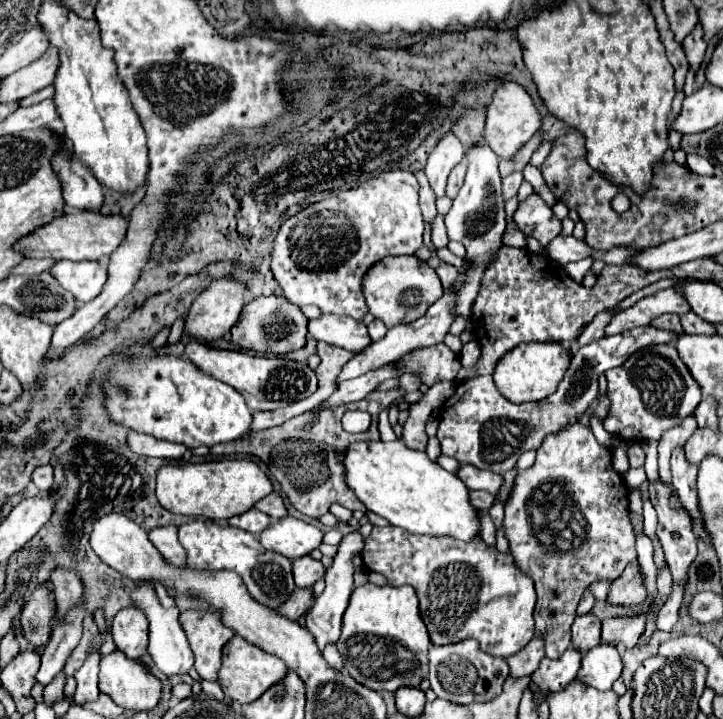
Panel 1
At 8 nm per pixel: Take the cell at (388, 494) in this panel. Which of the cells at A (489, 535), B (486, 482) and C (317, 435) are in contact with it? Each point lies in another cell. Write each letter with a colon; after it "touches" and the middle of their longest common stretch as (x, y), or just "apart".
A: touches (479, 523)
B: touches (462, 481)
C: touches (345, 471)

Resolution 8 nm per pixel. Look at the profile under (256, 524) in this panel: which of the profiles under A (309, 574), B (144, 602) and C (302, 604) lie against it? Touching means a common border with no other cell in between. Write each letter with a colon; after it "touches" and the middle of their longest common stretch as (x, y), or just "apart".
A: apart
B: apart
C: apart

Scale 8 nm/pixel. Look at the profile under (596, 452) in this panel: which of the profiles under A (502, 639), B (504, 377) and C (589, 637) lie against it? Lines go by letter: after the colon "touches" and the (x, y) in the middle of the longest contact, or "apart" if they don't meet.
A: touches (533, 586)
B: apart
C: touches (570, 630)

